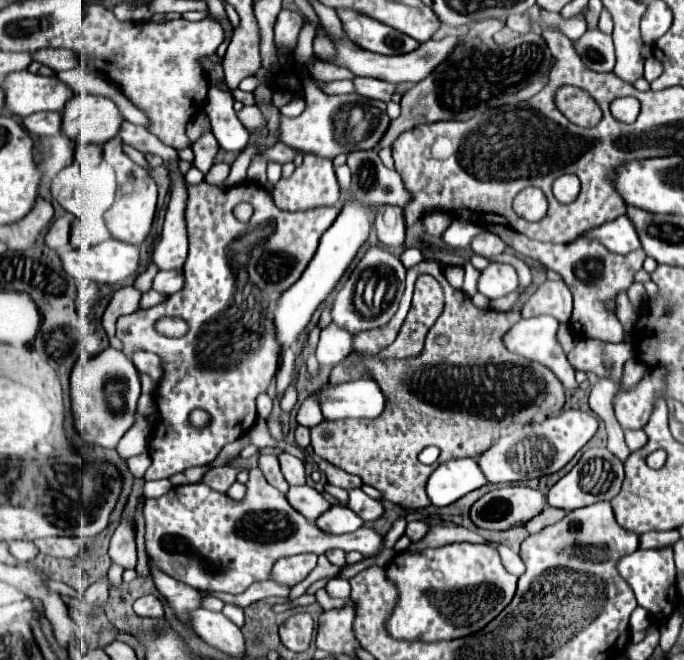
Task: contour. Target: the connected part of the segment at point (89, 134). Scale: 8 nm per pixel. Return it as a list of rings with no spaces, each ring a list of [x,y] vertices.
[[[74,95],[62,109],[62,135],[78,143],[104,145],[118,135],[120,123],[118,107],[102,95]]]

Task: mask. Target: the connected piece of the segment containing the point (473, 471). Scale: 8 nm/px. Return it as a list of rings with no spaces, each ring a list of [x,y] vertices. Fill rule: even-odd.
[[[452,459],[430,475],[426,495],[432,505],[446,507],[482,485],[486,485],[486,477],[474,459]]]

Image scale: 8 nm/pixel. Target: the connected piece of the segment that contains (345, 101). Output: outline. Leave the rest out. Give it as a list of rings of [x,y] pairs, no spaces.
[[[304,83],[306,109],[302,115],[290,119],[280,117],[278,141],[288,147],[308,151],[320,157],[334,159],[340,153],[350,153],[356,149],[372,149],[388,129],[390,117],[386,115],[386,103],[376,99],[364,99],[362,95],[326,95],[316,89],[314,83]]]

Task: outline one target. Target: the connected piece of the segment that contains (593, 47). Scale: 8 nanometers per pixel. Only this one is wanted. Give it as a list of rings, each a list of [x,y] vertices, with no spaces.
[[[600,29],[586,31],[578,41],[574,41],[578,55],[592,71],[612,71],[614,69],[614,43],[612,35],[604,35]]]

